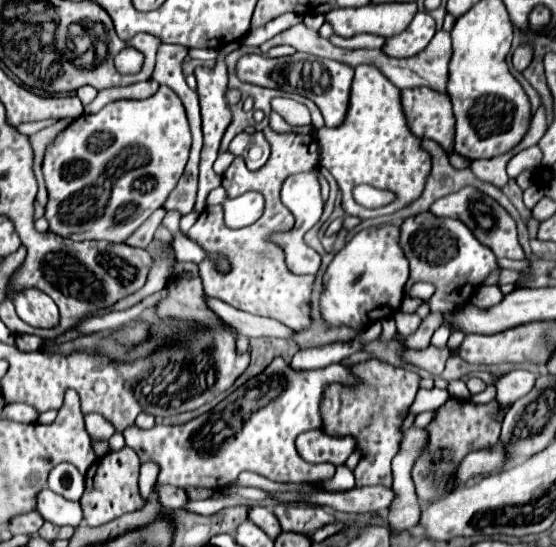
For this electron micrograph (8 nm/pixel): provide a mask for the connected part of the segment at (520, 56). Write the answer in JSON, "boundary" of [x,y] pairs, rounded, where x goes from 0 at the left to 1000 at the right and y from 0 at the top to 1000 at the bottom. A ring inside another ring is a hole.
{"boundary":[[[939,82],[939,86],[932,86],[928,97],[924,97],[924,104],[921,104],[924,122],[928,122],[932,130],[939,130],[939,126],[950,122],[953,112],[957,112],[957,86],[953,86],[953,82]]]}

